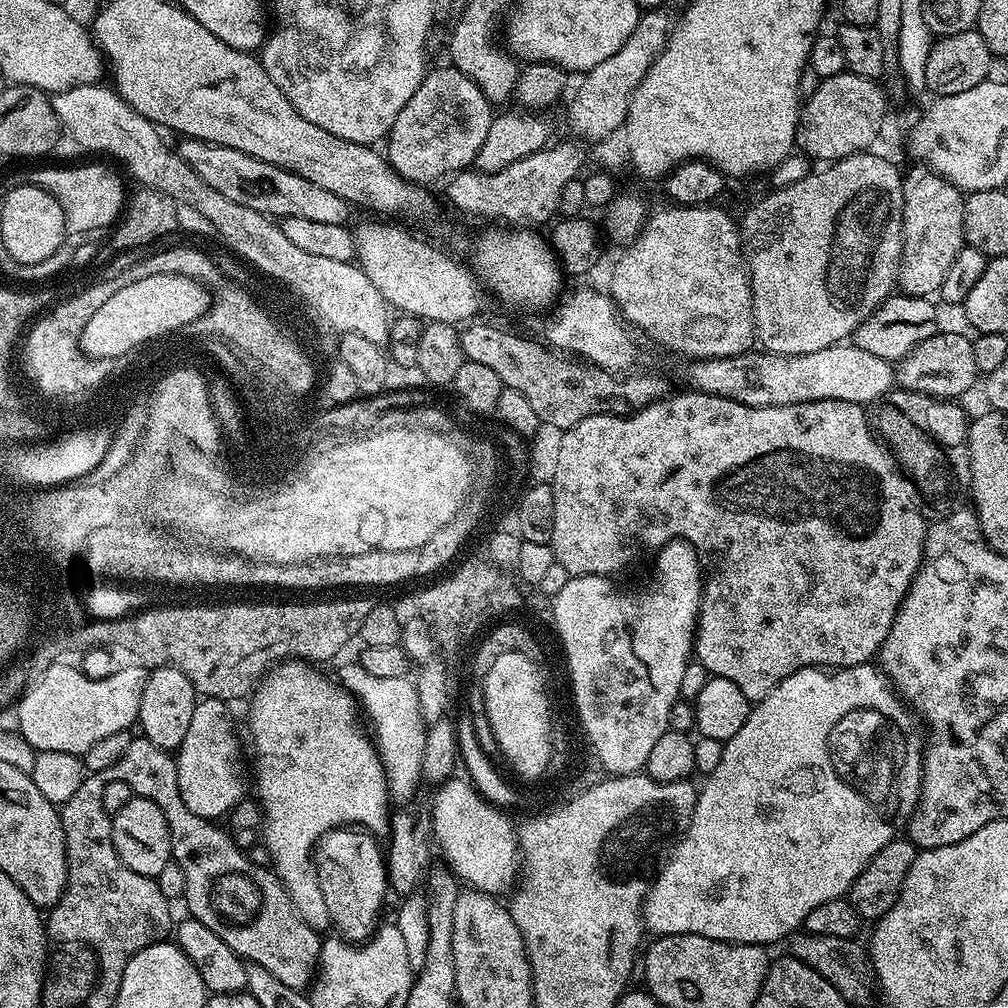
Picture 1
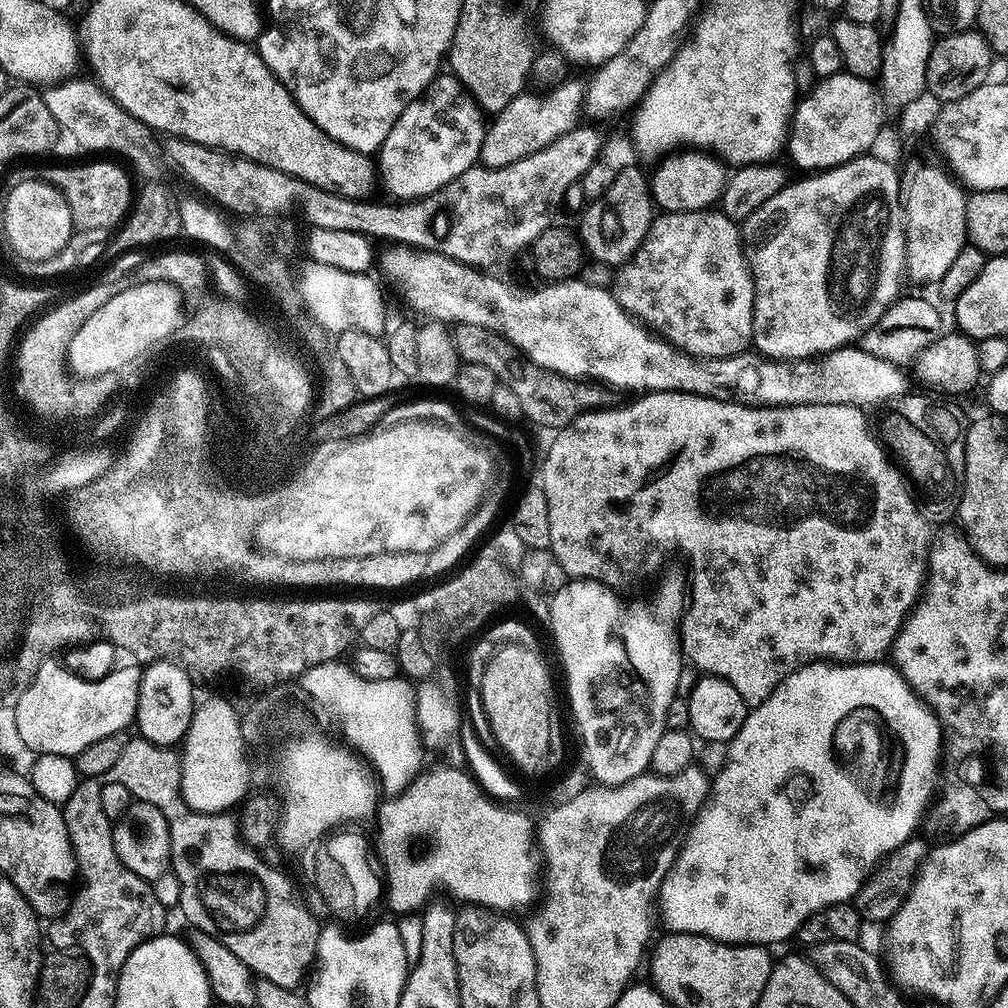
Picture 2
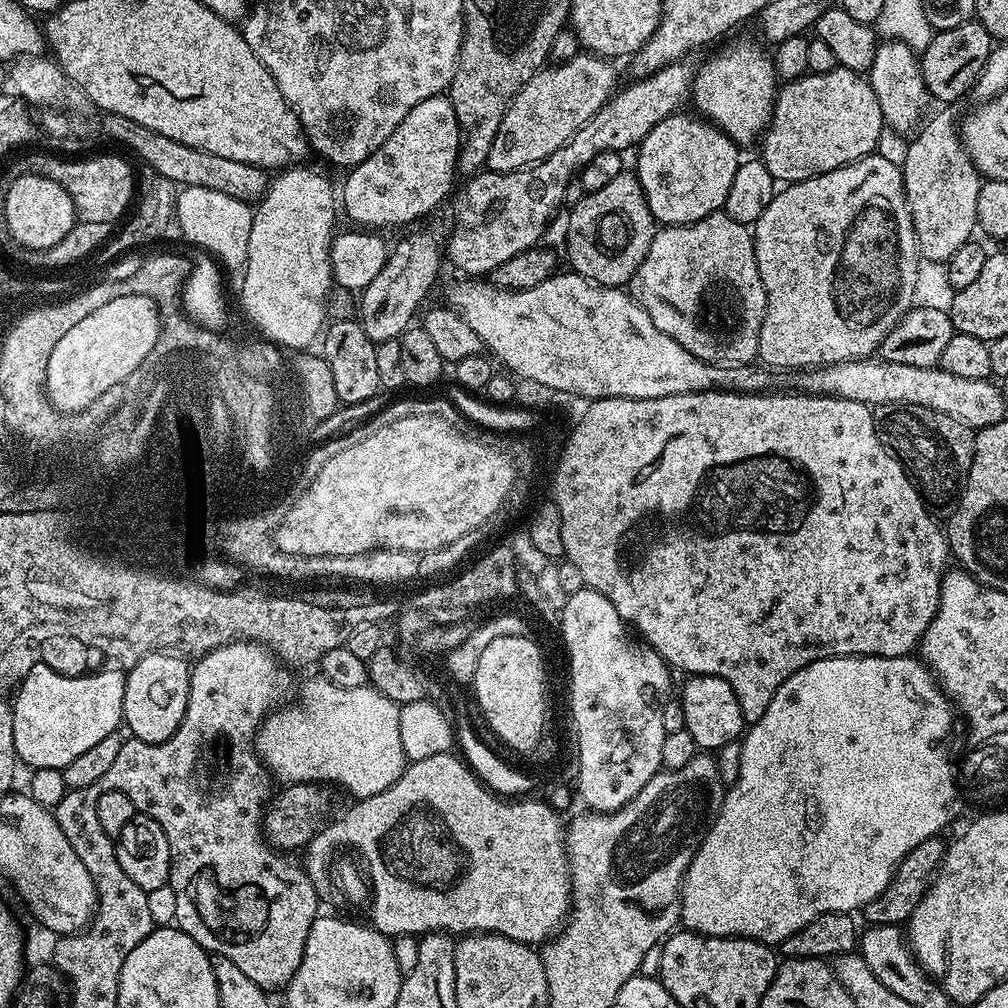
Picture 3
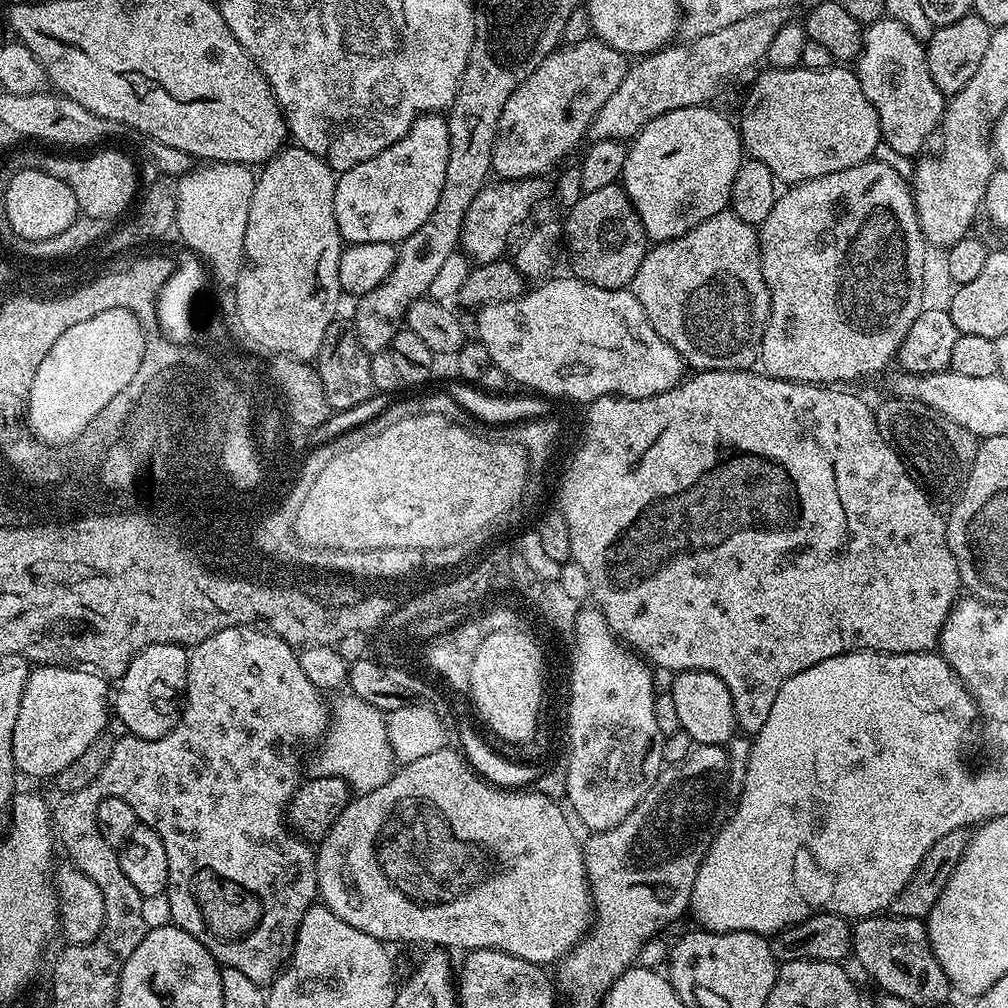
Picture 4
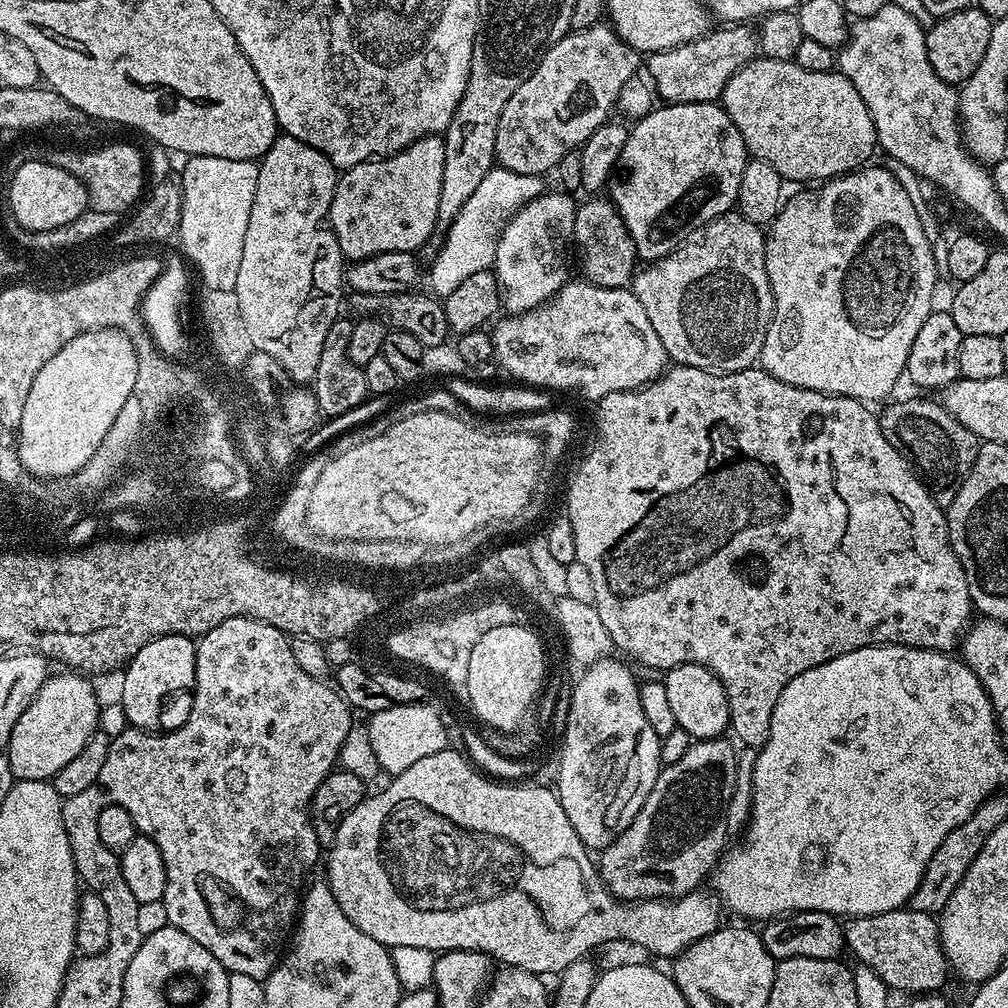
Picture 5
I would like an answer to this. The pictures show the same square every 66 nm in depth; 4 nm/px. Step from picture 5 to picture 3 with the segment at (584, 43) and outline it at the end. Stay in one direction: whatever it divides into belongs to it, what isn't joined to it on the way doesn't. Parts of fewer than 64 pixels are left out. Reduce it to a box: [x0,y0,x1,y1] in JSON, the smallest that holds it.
[487,54,617,171]

